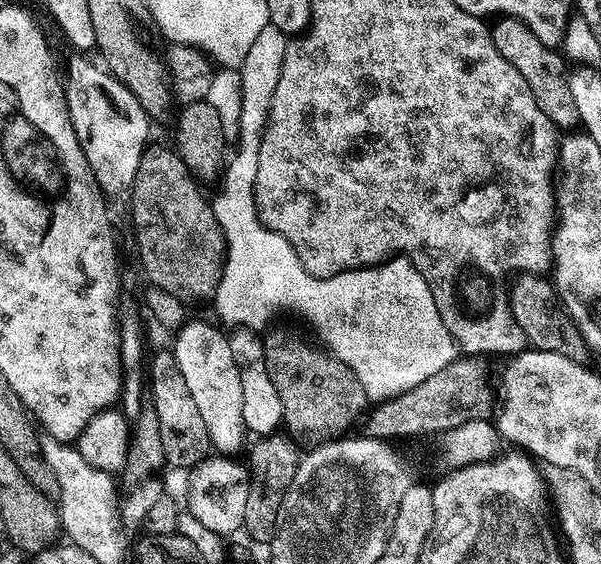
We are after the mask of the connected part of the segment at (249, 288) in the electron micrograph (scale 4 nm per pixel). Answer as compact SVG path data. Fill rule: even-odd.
M268 25L265 29L261 29L261 33L257 33L257 37L253 41L253 46L249 48L249 53L245 53L243 63L237 70L241 77L241 119L240 119L240 135L237 143L239 152L235 156L230 156L229 162L226 164L225 170L221 176L221 184L223 183L223 192L216 199L210 200L213 213L217 217L217 221L221 225L224 235L227 237L227 261L223 265L223 276L217 285L213 296L213 304L215 303L215 311L219 314L218 322L235 323L231 325L240 325L245 329L260 329L275 315L275 307L279 311L292 311L295 315L300 315L309 326L315 330L315 335L320 344L331 354L349 365L349 369L353 369L353 373L357 373L357 381L361 381L361 389L365 389L368 400L382 401L384 399L393 399L405 393L409 389L413 389L417 385L421 385L421 381L429 381L429 377L433 377L433 373L441 373L441 369L445 369L445 365L449 365L457 358L457 344L455 338L449 333L449 329L445 329L445 321L441 321L441 313L437 313L437 301L433 301L433 293L429 289L429 285L425 281L425 277L421 277L419 270L411 264L411 260L406 257L396 257L388 259L385 263L380 263L373 267L356 267L342 271L338 279L332 279L330 282L318 282L317 277L313 277L303 268L301 261L297 257L297 253L293 249L293 245L289 245L289 241L285 241L285 237L281 237L281 233L271 231L259 219L258 213L255 212L255 178L257 177L257 157L259 156L259 141L263 137L263 129L269 123L269 112L271 109L271 98L277 89L277 81L281 81L281 65L285 61L285 49L287 48L288 36L281 29Z

